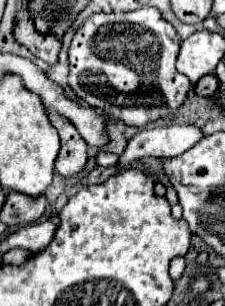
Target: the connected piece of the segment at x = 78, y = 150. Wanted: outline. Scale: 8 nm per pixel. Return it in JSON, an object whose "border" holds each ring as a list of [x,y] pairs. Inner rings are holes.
{"border":[[[49,111],[47,117],[61,137],[61,151],[55,159],[55,171],[63,177],[71,177],[79,173],[87,163],[87,143],[81,139],[77,127],[61,113]]]}

